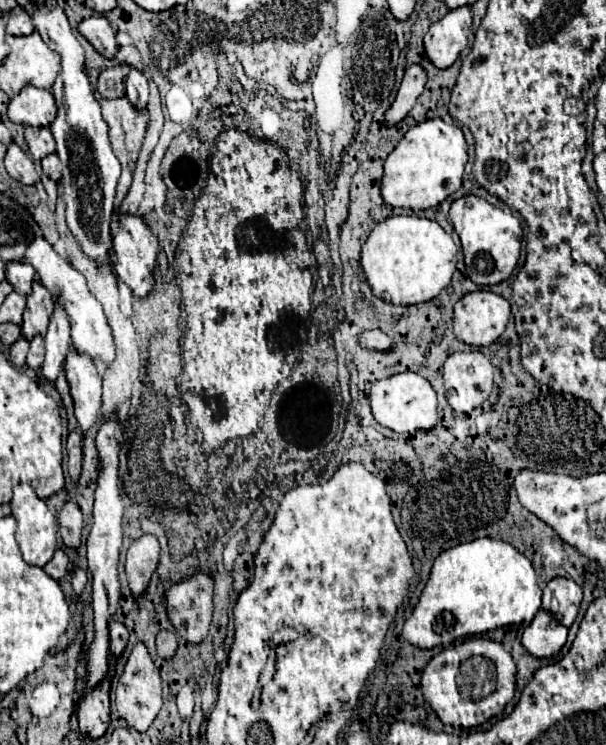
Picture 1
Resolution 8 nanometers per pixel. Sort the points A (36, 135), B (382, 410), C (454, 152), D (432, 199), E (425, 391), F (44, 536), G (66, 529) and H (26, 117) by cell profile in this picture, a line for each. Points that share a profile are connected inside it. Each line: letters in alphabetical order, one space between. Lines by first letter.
A
B E
C D
F
G
H

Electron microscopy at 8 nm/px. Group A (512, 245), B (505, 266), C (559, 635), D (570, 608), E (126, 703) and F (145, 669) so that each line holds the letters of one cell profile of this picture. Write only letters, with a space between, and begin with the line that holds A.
A B
C
D
E F

